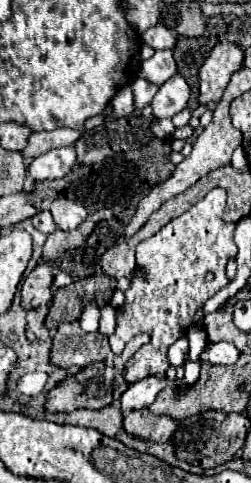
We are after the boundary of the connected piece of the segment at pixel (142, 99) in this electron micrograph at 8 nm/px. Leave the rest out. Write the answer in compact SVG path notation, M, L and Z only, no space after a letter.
M136 77L130 87L132 87L132 93L134 93L134 111L132 111L132 117L138 117L142 113L142 109L146 105L150 105L150 101L156 95L158 87L148 83L146 79L140 79L140 77Z

